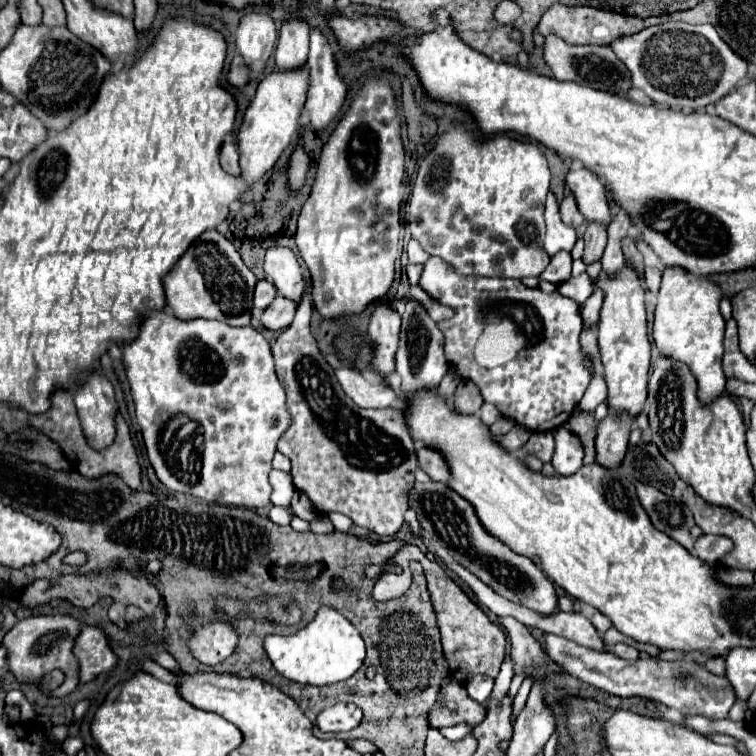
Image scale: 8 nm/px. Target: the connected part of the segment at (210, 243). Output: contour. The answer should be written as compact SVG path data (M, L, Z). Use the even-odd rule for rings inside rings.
M217 230L203 232L179 258L173 270L163 276L169 312L175 312L181 320L199 316L205 320L221 320L231 326L247 326L251 322L251 292L255 284L257 278L245 266L235 246Z

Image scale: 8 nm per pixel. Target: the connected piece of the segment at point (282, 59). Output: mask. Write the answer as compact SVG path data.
M289 18L283 22L277 48L275 62L281 70L303 66L309 54L309 24L301 18Z

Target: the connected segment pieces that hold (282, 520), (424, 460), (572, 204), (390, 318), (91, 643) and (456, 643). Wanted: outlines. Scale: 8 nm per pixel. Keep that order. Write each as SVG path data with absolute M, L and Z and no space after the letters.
M273 506L269 512L269 519L279 526L289 525L292 517L294 516L292 508L289 506L287 508Z
M419 448L417 460L419 460L419 466L429 474L431 480L435 480L435 482L449 480L449 468L447 468L443 456L439 456L439 452L429 450L429 448Z
M573 194L563 198L563 202L561 202L561 216L563 216L563 222L567 222L573 228L577 228L577 226L581 226L585 222L583 214L577 208L577 202L575 202Z
M379 304L371 312L369 336L375 344L375 368L383 376L395 372L395 352L397 352L397 334L401 326L401 316L387 304Z
M85 626L75 644L75 656L81 664L81 682L89 682L97 678L101 672L113 670L119 662L117 654L113 654L107 634L101 628Z
M407 544L389 560L388 566L385 564L383 566L369 566L365 570L365 576L367 578L379 578L379 574L385 568L394 565L400 566L404 571L406 562L409 560L417 560L423 564L427 584L429 584L431 602L433 602L433 608L437 612L437 620L439 620L439 628L441 628L443 654L445 654L449 668L451 668L451 678L455 678L459 684L465 684L467 678L477 676L477 674L485 674L485 676L495 678L499 674L499 666L501 666L503 656L505 656L505 644L507 644L505 632L499 626L495 626L475 602L469 600L469 596L447 576L447 572L443 570L443 566L439 562L429 560L418 546Z

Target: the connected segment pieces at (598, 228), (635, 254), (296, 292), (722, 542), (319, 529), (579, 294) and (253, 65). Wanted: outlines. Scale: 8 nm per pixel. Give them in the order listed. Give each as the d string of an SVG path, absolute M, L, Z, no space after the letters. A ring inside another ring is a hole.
M589 222L583 238L585 238L583 260L585 260L585 264L591 264L603 256L603 250L607 244L607 226L599 224L599 222Z
M623 238L621 248L623 248L625 258L629 260L629 264L631 264L631 266L635 266L635 270L639 272L641 282L643 282L643 256L641 256L641 252L635 248L635 242L633 242L631 238Z
M287 246L267 248L263 268L267 278L271 278L271 282L277 286L277 292L299 304L299 296L305 290L305 280L291 248Z
M701 536L695 542L695 556L711 566L721 562L723 556L727 556L731 550L733 550L733 540L723 536Z
M314 519L310 522L311 531L315 534L327 534L334 531L332 522L328 519Z
M583 272L581 276L571 276L569 280L561 282L557 286L557 290L563 296L571 298L581 305L593 293L595 288L592 286L589 274Z
M247 14L241 18L235 32L237 48L245 58L245 64L253 70L253 78L259 76L273 52L277 40L277 28L269 14Z

